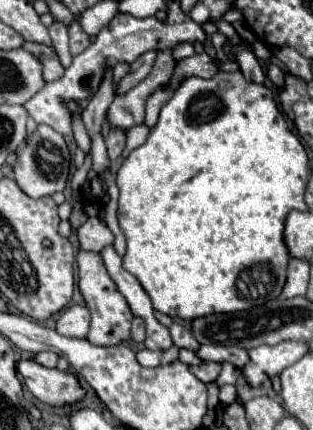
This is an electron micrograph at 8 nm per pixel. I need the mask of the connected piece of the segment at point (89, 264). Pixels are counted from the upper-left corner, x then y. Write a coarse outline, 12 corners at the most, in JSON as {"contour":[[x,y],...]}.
{"contour":[[80,250],[78,288],[92,314],[88,342],[130,338],[132,312],[100,254]]}

